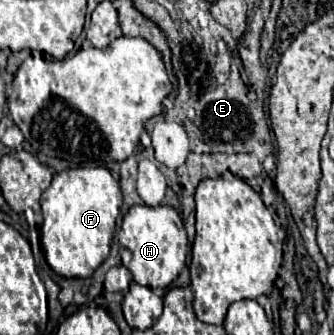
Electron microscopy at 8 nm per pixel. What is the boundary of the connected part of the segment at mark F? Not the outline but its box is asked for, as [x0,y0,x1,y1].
[40,167,120,277]

